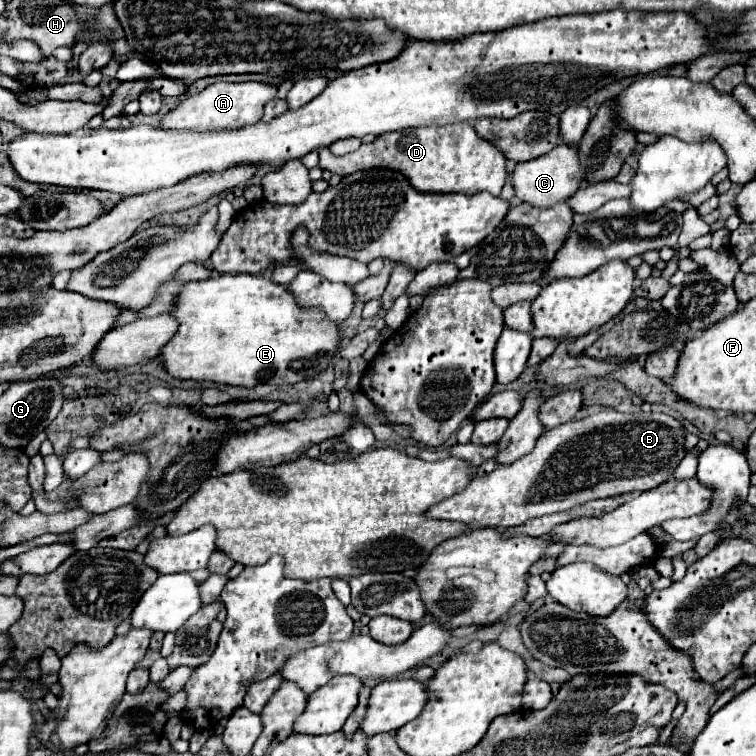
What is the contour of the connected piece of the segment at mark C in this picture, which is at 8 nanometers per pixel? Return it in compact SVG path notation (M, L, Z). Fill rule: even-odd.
M566 143L556 145L552 151L540 155L538 159L518 163L514 167L514 175L512 175L512 185L516 189L516 197L526 203L532 203L536 207L552 207L560 201L570 199L582 187L582 183L584 183L584 177L582 177L578 147L566 145Z

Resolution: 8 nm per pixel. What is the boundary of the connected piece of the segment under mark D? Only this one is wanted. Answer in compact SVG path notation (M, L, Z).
M454 123L444 127L416 127L396 133L384 133L374 143L362 145L344 157L332 155L326 147L320 153L320 167L338 175L350 175L370 167L390 167L402 171L420 191L432 193L468 193L488 191L500 195L506 183L506 157L498 147L482 139L470 123Z

